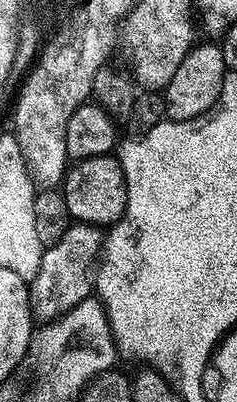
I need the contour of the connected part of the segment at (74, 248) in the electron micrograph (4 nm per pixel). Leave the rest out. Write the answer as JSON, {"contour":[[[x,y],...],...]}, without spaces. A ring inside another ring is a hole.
{"contour":[[[70,224],[65,238],[44,250],[42,262],[29,281],[29,302],[34,318],[46,323],[62,317],[82,301],[91,297],[95,289],[95,277],[91,270],[103,248],[103,233],[96,225]]]}

